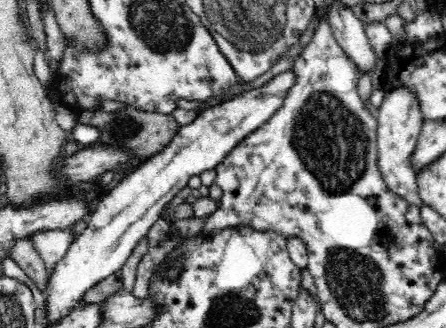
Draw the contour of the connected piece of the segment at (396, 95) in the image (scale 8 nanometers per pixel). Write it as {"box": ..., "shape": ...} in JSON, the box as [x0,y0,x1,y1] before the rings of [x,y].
{"box":[376,87,423,206],"shape":[[[401,87],[395,91],[387,91],[379,111],[376,113],[378,128],[376,131],[377,167],[383,183],[389,192],[410,203],[411,206],[420,206],[421,200],[418,183],[418,171],[413,166],[413,153],[417,147],[423,118],[420,116],[419,102],[410,91]]]}

